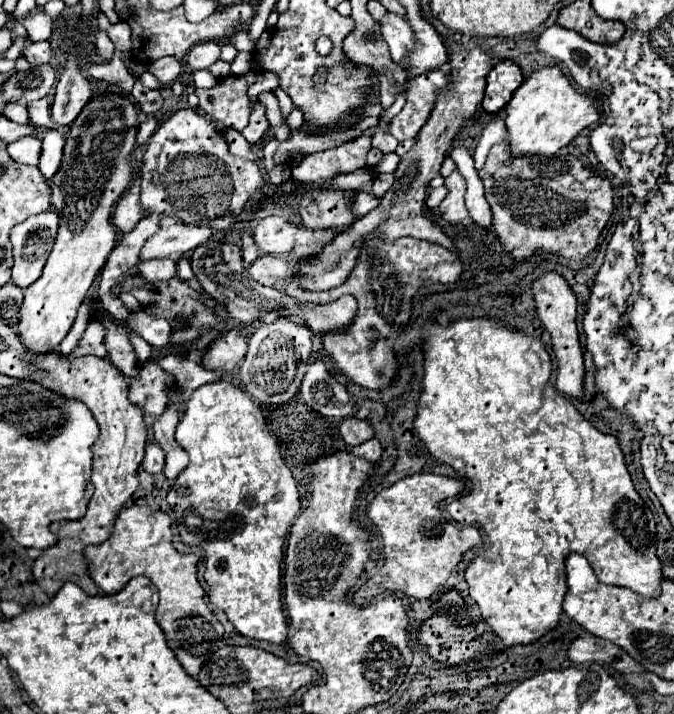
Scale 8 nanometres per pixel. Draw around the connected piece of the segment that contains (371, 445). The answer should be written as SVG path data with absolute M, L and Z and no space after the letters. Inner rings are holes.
M372 438L354 448L352 453L358 457L362 457L369 462L377 462L381 457L381 444L376 438Z

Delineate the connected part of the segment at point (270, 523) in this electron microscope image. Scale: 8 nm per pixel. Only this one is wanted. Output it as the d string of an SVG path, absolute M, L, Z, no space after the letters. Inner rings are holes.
M224 379L192 391L176 427L176 441L188 451L190 463L174 479L166 499L172 507L180 541L186 545L198 543L206 553L204 579L210 585L210 603L228 615L240 635L284 643L288 623L280 601L280 565L284 535L288 535L300 513L300 495L296 479L282 457L280 443L268 431L260 407L252 403L248 393Z

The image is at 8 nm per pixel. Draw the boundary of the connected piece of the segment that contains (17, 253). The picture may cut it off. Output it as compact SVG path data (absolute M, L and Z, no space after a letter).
M48 209L16 225L10 233L14 267L12 283L18 287L28 287L42 275L42 267L52 251L58 229L56 211Z

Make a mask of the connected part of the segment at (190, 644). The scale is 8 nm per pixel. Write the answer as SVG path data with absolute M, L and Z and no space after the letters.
M126 507L120 511L118 519L116 519L116 527L112 531L112 535L100 543L100 545L88 545L84 549L84 557L88 561L88 575L92 577L92 581L104 591L104 593L116 593L128 579L136 577L136 575L144 575L148 577L158 593L160 593L160 603L158 603L158 625L166 635L168 647L174 651L176 659L180 661L180 665L186 669L188 675L196 677L202 663L208 659L208 655L212 651L216 651L218 647L222 647L222 635L224 635L224 627L222 623L214 617L214 613L210 611L208 603L204 601L204 589L198 583L198 557L194 553L178 553L172 545L172 519L168 517L168 513L162 511L154 511L148 507L148 511L140 511L140 507Z

